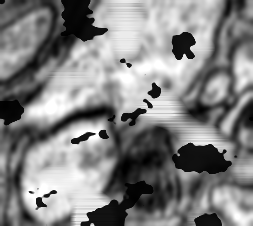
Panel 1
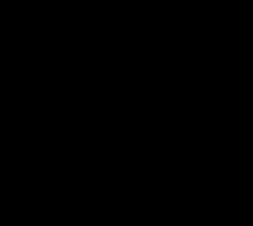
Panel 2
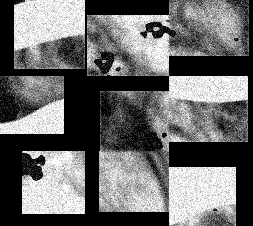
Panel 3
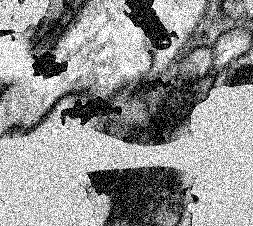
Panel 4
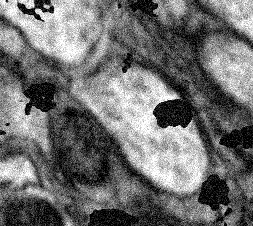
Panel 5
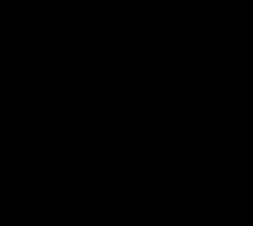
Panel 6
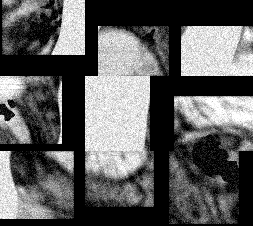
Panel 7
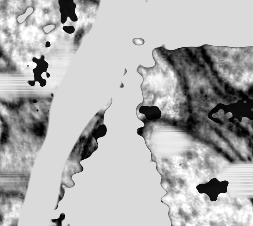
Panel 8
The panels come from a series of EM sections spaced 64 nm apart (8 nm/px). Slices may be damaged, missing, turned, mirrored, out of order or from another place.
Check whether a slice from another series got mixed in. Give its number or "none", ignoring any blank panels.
none

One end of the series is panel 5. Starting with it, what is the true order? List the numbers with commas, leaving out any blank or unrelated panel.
5, 7, 8, 3, 1, 4

